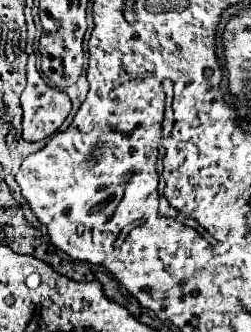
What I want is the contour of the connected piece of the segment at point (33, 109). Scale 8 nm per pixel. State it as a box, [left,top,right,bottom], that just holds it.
[20,57,72,141]

